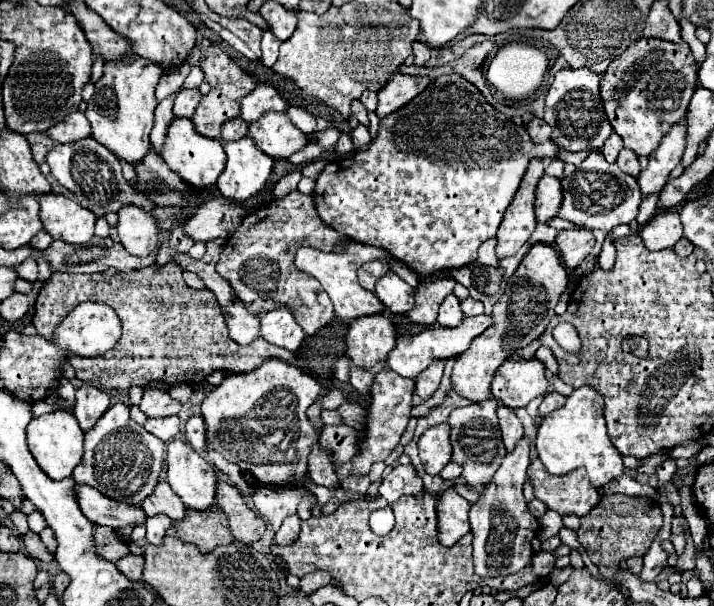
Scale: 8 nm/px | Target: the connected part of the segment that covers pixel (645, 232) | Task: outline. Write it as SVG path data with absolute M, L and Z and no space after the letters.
M676 210L656 214L642 230L640 238L648 250L672 248L682 238L682 224Z

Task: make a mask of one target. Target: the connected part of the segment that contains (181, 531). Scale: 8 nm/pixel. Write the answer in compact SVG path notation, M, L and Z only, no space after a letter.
M218 506L208 512L188 510L184 520L174 522L174 526L180 540L194 544L204 554L212 552L216 546L226 546L234 542L234 536L228 528L228 518Z

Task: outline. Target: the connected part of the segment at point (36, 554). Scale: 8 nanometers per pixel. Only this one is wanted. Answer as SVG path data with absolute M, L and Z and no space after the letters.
M28 532L28 534L24 536L24 546L26 546L26 550L28 550L28 554L30 554L32 558L38 558L38 560L42 560L42 562L52 562L52 560L54 560L54 554L46 550L46 546L44 546L42 540L40 540L40 536L34 534L34 532Z

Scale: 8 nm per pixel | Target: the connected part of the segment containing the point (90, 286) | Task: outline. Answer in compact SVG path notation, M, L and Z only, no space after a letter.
M168 264L160 270L148 266L132 274L64 274L54 272L42 286L36 300L36 314L32 324L38 334L50 340L50 330L56 328L68 312L80 302L104 302L112 306L122 322L122 336L104 358L68 358L76 370L76 378L106 388L148 386L152 380L166 384L198 384L210 372L250 372L258 368L266 358L278 358L284 362L294 360L294 352L276 348L262 338L256 338L250 346L240 346L228 336L228 328L222 316L220 304L210 290L194 290L186 286L182 268Z

